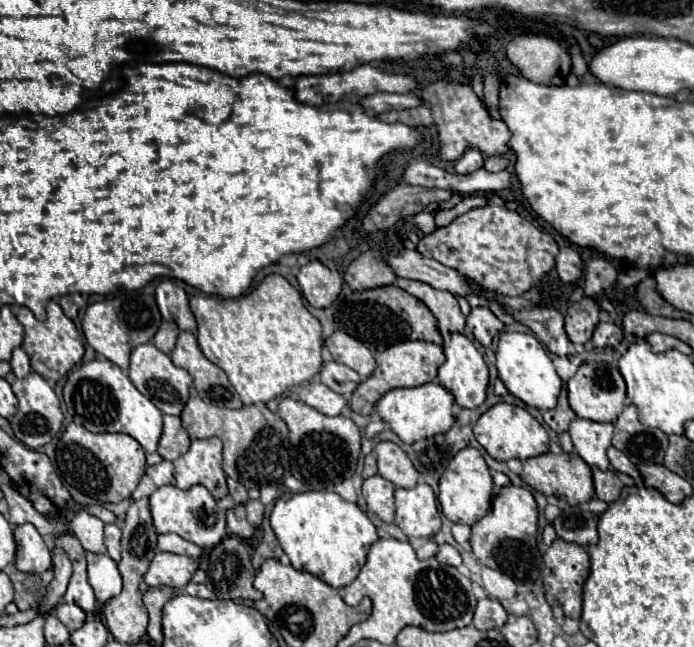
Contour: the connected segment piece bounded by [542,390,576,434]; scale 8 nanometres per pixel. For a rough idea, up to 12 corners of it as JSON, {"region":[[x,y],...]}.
{"region":[[562,390],[558,406],[542,412],[542,418],[554,432],[568,432],[576,420]]}

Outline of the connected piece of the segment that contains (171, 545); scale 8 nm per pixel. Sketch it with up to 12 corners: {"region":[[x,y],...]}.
{"region":[[160,534],[158,550],[202,556],[202,548],[176,536]]}

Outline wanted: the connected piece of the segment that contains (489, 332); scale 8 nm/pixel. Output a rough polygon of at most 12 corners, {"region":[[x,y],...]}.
{"region":[[472,308],[466,326],[490,346],[504,324],[488,308]]}

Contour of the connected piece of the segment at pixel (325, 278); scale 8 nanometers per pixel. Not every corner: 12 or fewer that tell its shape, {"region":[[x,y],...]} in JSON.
{"region":[[314,260],[300,268],[298,284],[314,308],[328,308],[340,278]]}

